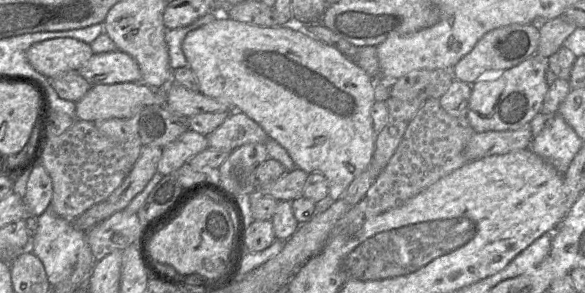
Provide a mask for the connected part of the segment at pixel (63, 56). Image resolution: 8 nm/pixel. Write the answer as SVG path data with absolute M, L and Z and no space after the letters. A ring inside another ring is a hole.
M53 38L33 44L26 52L30 65L39 73L53 79L65 72L78 71L93 55L90 44L74 38Z

